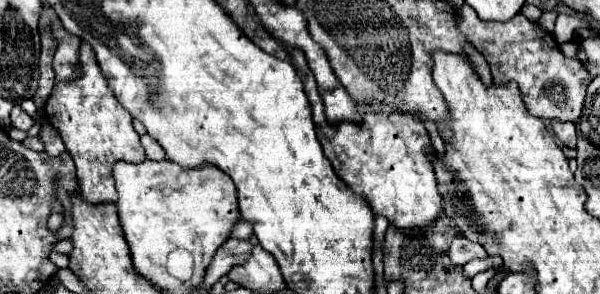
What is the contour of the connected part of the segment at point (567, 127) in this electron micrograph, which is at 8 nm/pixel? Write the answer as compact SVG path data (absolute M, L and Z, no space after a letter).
M553 122L553 132L555 136L567 146L567 148L575 148L577 144L577 128L571 122Z

